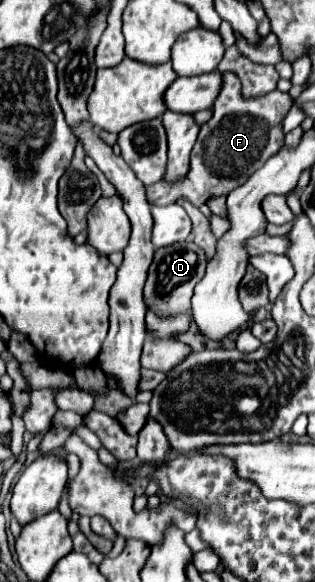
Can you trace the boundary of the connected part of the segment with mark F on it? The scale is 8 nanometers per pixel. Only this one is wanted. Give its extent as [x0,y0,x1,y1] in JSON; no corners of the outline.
[146,74,294,206]

